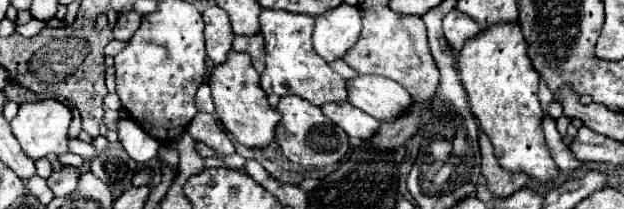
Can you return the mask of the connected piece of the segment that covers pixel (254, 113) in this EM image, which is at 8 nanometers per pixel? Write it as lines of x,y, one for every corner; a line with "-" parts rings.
231,51
225,63
215,65
209,77
209,87
217,117
235,141
239,141
245,147
265,147
273,141
279,115
269,107
267,95
263,95
263,89
259,87
259,73
251,65
251,57
247,53

